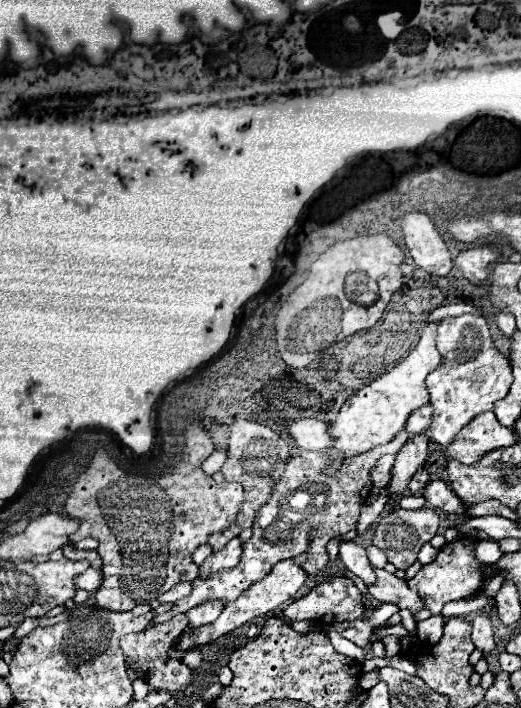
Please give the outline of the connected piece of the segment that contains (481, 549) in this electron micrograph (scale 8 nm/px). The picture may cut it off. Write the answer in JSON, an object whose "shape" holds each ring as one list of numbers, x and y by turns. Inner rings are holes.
{"shape":[[479,540,477,542,477,556,481,562,497,562,501,558,501,548,497,542,491,540]]}

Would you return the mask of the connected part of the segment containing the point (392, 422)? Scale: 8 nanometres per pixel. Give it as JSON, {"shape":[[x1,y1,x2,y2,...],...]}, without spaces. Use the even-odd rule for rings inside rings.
{"shape":[[427,322,423,326,419,344,415,346,415,350,411,350,407,358,397,362,393,370,389,370,387,374,379,376,377,380,373,380,371,384,363,386,359,392,349,396,349,400,343,404,335,422,331,422,329,426,329,434,335,438,335,446,329,450,329,454,335,458,333,466,327,468,329,474,333,474,339,468,337,462,341,462,345,456,353,456,357,452,365,452,369,448,375,448,379,444,387,444,389,440,393,440,401,430,405,430,405,424,411,412,429,404,429,392,425,386,425,378,443,360,435,348,437,324,439,322]]}

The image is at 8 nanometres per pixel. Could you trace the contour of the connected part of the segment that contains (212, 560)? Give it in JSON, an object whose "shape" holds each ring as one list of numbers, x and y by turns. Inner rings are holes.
{"shape":[[233,538,221,552,213,552,199,566,199,578,209,578,213,574,231,570,239,564,239,558,241,558,241,542,239,542,239,538]]}

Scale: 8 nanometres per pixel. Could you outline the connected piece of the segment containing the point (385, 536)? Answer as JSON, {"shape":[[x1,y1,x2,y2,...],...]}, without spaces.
{"shape":[[397,506,397,508,393,508,393,510,389,510,381,516,381,520,379,520,379,524,375,526,375,532,373,532,373,544,387,554,389,562,395,568,407,570,417,560,421,546,437,534,437,528,439,528,439,516,435,514,435,510,431,510,431,508,403,510,403,508]]}

